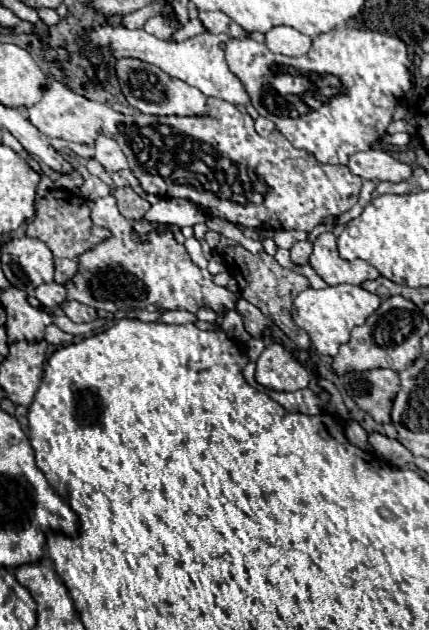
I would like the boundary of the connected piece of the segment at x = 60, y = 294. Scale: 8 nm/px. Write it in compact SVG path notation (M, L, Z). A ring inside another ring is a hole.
M49 282L49 284L41 284L37 290L35 290L35 298L47 308L55 308L59 306L63 300L65 300L65 286L63 284L57 284L57 282Z

